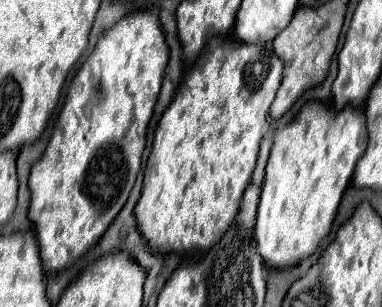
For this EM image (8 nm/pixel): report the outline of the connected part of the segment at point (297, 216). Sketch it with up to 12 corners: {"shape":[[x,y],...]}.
{"shape":[[308,103],[274,137],[256,249],[298,265],[366,151],[362,109]]}

